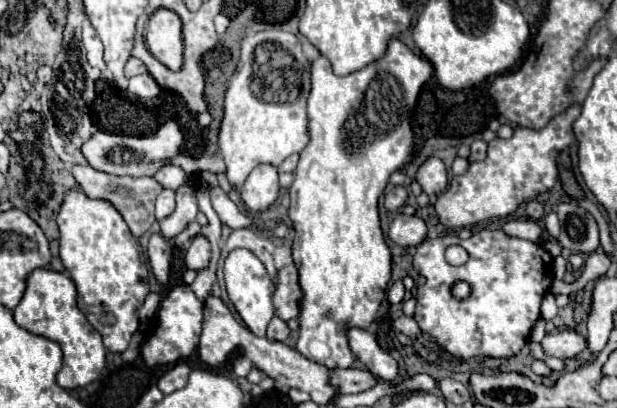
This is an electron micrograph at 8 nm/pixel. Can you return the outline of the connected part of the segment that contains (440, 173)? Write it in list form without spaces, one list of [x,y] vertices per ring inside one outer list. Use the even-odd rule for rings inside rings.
[[[429,157],[417,171],[417,183],[427,195],[439,195],[447,187],[447,169],[441,159]]]

